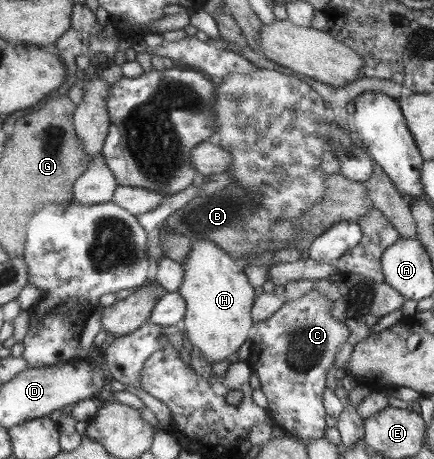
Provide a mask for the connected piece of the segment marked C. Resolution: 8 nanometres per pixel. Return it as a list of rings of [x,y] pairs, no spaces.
[[[315,286],[306,295],[283,302],[274,314],[254,324],[250,353],[245,360],[258,377],[271,420],[300,441],[314,441],[324,434],[324,378],[334,354],[350,335],[348,327],[332,317],[331,308],[332,301],[325,291]]]

